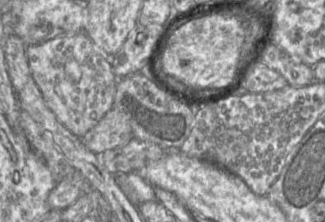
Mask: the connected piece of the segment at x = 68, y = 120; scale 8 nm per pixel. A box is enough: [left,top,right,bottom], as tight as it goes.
[26,32,117,138]

